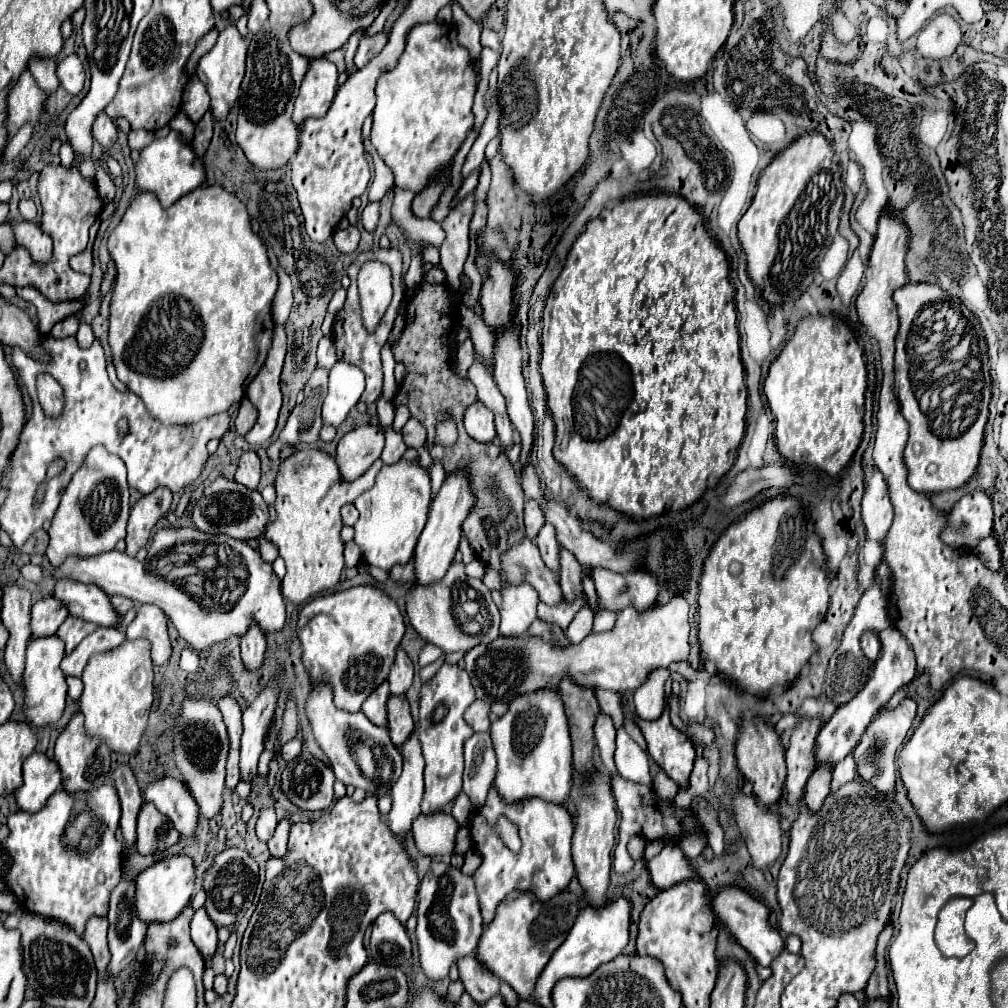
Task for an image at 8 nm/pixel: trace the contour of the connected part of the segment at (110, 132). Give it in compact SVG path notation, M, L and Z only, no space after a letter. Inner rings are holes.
M100 112L92 124L92 136L102 148L110 148L116 142L116 126L106 112Z

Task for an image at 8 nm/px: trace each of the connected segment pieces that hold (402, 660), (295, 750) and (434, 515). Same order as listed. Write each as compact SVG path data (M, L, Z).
M398 648L396 650L396 662L392 664L390 668L390 674L388 674L388 684L390 684L390 692L394 696L400 696L400 694L406 694L406 690L410 688L412 684L412 662L408 658L408 654Z
M294 738L294 740L290 740L290 742L282 748L282 758L288 762L288 760L294 760L300 752L302 752L302 742Z
M454 472L454 476L446 476L442 488L434 496L430 510L428 510L428 522L420 534L416 552L414 552L414 562L416 562L416 582L418 584L432 584L438 582L448 566L454 560L454 554L460 544L462 536L462 524L474 508L474 494L470 492L470 480L466 480L466 472Z

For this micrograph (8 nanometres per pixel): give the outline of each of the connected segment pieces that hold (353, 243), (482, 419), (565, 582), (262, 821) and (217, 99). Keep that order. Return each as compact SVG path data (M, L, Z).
M350 224L346 230L336 230L334 232L334 244L344 254L354 252L356 246L358 246L358 242L360 242L360 232L358 232L358 228L354 224Z
M474 402L472 406L468 406L464 414L464 428L478 442L492 442L496 438L494 414L482 402Z
M560 548L560 588L568 602L582 596L582 566L572 552Z
M266 808L260 814L258 822L256 822L256 836L258 836L258 840L260 842L268 842L272 838L272 834L274 834L276 824L278 824L278 820L276 820L276 814L274 814L274 808Z
M226 26L220 32L214 48L208 50L198 62L196 74L210 94L210 100L212 100L210 110L216 120L224 118L230 112L230 108L234 106L234 102L240 94L240 84L242 84L244 68L246 68L246 52L248 52L248 40L242 38L242 34L236 30L236 26Z

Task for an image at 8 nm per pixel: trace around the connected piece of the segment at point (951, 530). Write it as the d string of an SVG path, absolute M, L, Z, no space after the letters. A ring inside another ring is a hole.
M982 490L964 494L948 514L950 524L942 532L942 540L952 548L974 550L978 540L992 536L992 500Z

